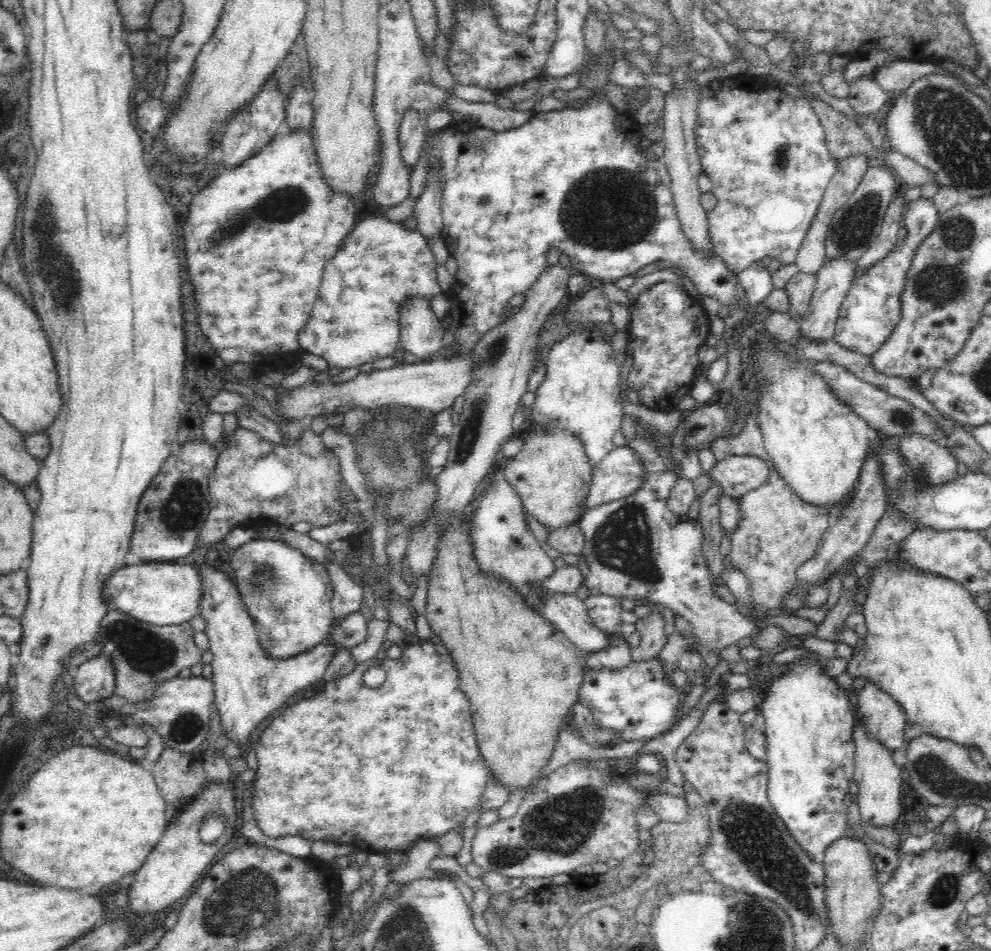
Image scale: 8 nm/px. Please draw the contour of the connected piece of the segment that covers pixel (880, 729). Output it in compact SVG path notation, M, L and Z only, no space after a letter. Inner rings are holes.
M867 680L864 686L854 693L854 700L859 710L859 718L863 719L865 728L879 742L892 751L906 746L904 741L904 726L908 723L907 714L887 692L884 692L875 682Z

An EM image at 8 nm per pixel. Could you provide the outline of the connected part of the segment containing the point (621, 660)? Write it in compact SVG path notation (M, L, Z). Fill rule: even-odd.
M618 635L612 638L612 644L606 650L585 655L585 670L599 671L600 669L610 669L610 671L617 671L624 668L631 661L630 648L626 637Z

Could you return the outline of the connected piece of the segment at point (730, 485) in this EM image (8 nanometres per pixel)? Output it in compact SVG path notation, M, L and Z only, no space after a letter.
M730 455L703 472L712 483L718 483L730 498L742 497L746 492L762 486L769 477L769 465L757 456Z

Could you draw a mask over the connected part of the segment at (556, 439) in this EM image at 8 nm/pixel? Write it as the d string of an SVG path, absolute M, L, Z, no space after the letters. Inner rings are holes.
M544 428L532 430L524 436L524 448L513 459L501 463L498 469L520 495L525 513L535 518L548 532L578 523L588 509L586 498L592 468L582 442L572 432L549 432Z

